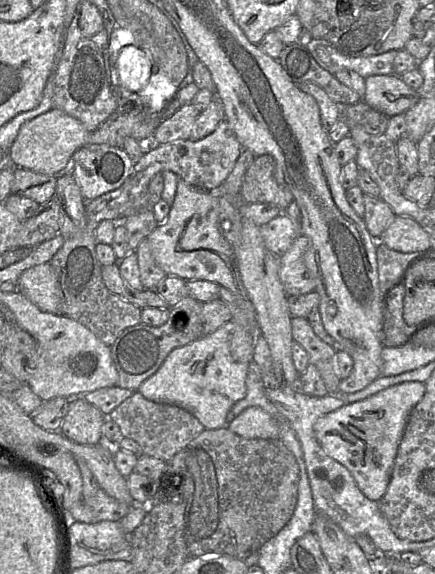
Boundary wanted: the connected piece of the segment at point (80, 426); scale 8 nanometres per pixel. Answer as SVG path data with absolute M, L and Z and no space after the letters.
M82 396L78 400L70 401L58 432L75 443L94 445L104 441L102 427L107 419L107 415Z

